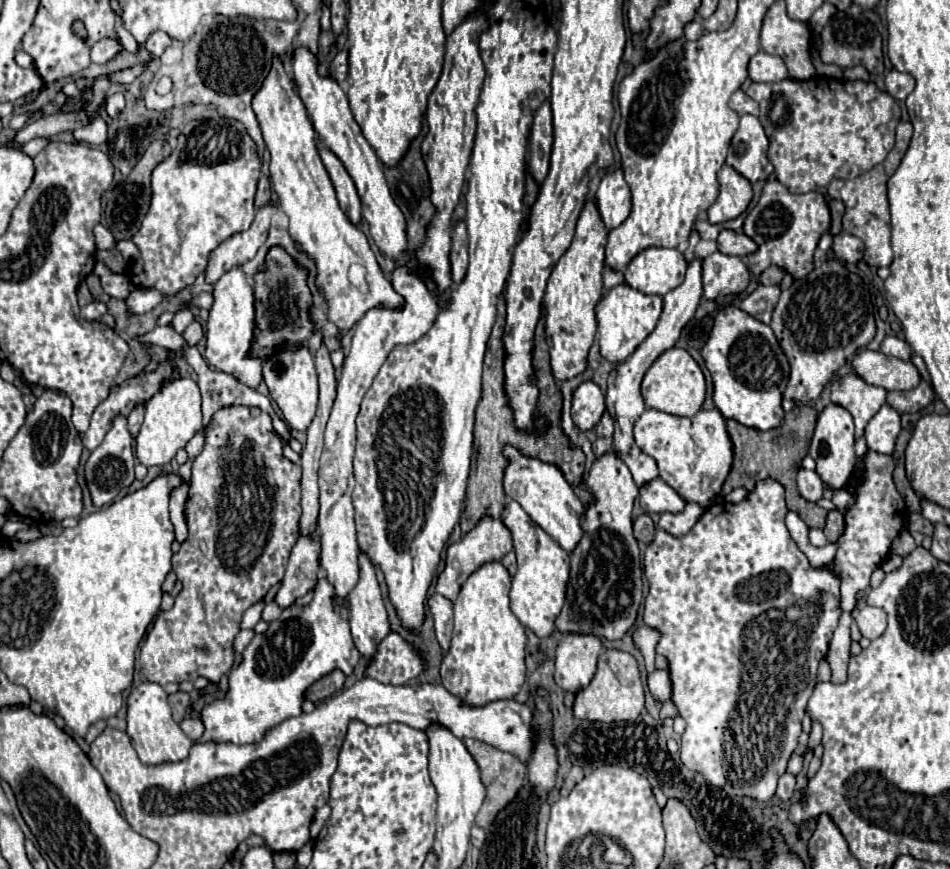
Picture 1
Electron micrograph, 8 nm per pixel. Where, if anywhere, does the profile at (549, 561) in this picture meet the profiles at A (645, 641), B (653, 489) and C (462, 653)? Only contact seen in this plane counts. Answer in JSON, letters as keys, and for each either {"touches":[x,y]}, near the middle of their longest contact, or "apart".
{"A":"apart","B":"apart","C":{"touches":[511,608]}}

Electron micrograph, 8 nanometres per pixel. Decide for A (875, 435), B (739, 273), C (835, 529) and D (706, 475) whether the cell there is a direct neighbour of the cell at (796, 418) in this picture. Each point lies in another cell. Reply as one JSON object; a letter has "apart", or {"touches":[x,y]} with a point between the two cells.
{"A":"apart","B":"apart","C":{"touches":[825,520]},"D":{"touches":[732,456]}}

